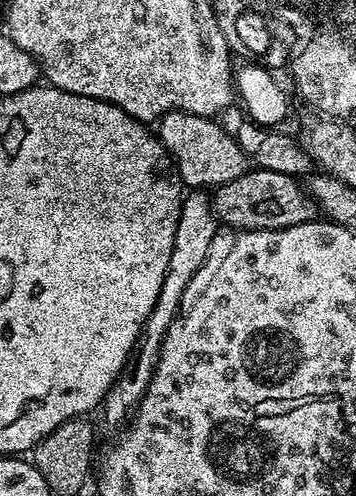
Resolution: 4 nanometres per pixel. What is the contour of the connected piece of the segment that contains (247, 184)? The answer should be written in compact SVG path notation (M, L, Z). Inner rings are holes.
M257 167L241 173L227 185L217 186L212 193L212 204L214 216L219 222L223 226L237 230L287 229L305 221L313 221L316 217L314 199L297 176Z

